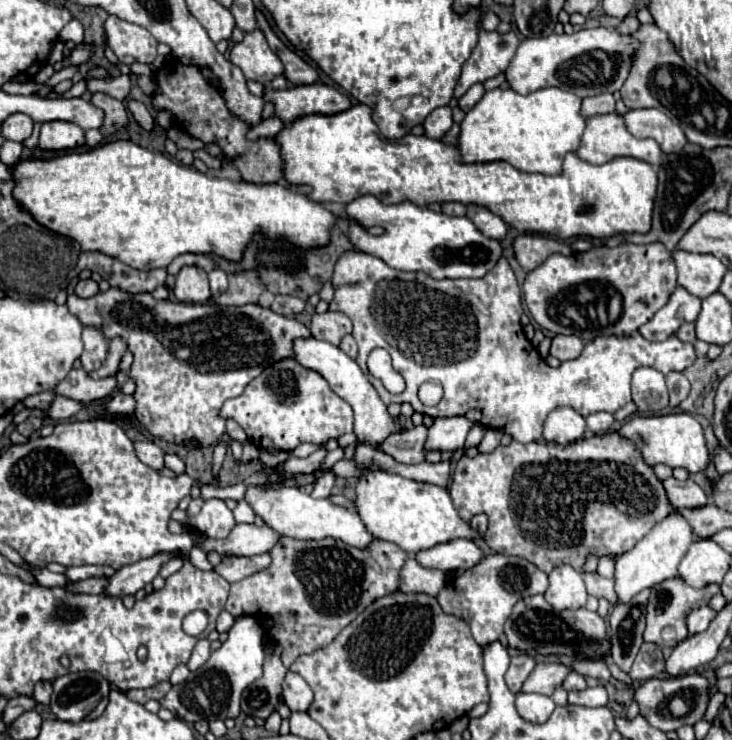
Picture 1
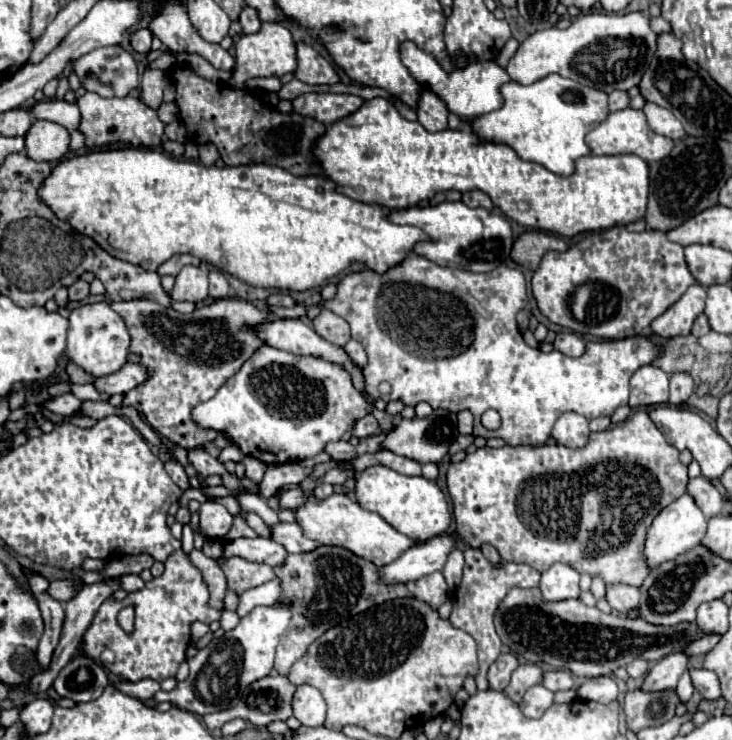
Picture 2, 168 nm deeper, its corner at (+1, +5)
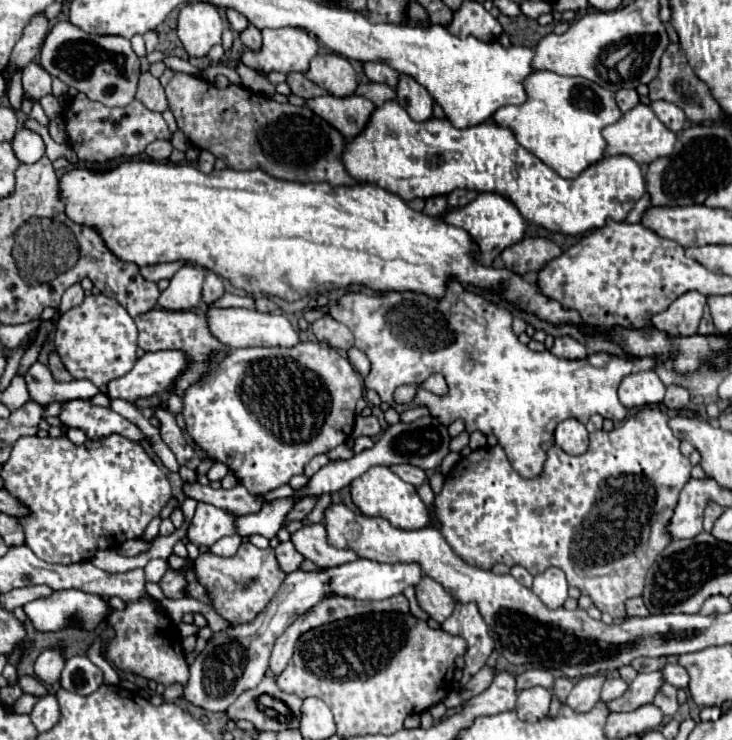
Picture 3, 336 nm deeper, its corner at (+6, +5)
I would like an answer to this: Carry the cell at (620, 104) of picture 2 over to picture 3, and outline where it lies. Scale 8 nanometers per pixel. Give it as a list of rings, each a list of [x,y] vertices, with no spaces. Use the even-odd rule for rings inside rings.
[[[620,89],[620,91],[616,91],[616,103],[622,113],[630,111],[632,107],[638,105],[638,93],[634,89]]]

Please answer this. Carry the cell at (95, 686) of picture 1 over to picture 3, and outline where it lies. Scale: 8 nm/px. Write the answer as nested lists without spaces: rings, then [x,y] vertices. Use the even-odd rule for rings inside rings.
[[[74,655],[66,661],[60,677],[60,687],[78,695],[90,695],[102,685],[102,671],[84,655]]]

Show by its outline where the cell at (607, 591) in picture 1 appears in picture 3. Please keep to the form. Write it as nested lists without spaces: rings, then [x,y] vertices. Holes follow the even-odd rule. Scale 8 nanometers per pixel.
[[[632,597],[632,599],[628,599],[626,603],[626,615],[638,615],[638,617],[644,617],[644,615],[648,615],[648,609],[644,607],[644,603],[642,603],[642,599],[640,597]]]

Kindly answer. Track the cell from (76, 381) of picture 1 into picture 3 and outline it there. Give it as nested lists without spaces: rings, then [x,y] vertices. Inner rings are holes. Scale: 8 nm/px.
[[[180,351],[146,353],[124,377],[108,383],[106,395],[110,399],[124,399],[134,403],[142,397],[166,393],[172,387],[172,381],[184,371],[184,365],[186,357]]]

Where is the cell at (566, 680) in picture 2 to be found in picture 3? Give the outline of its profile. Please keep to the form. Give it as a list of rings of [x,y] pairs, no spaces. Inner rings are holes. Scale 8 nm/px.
[[[530,669],[530,671],[524,671],[522,675],[518,675],[516,687],[518,687],[518,691],[528,689],[528,687],[536,687],[536,685],[552,689],[554,681],[556,679],[554,679],[554,675],[548,669]]]

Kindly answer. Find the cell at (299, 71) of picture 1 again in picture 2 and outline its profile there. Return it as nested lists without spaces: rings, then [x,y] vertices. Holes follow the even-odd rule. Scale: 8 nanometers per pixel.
[[[299,43],[297,45],[297,61],[299,67],[295,71],[295,77],[309,85],[335,85],[339,83],[339,73],[335,67],[321,57],[313,47]]]

